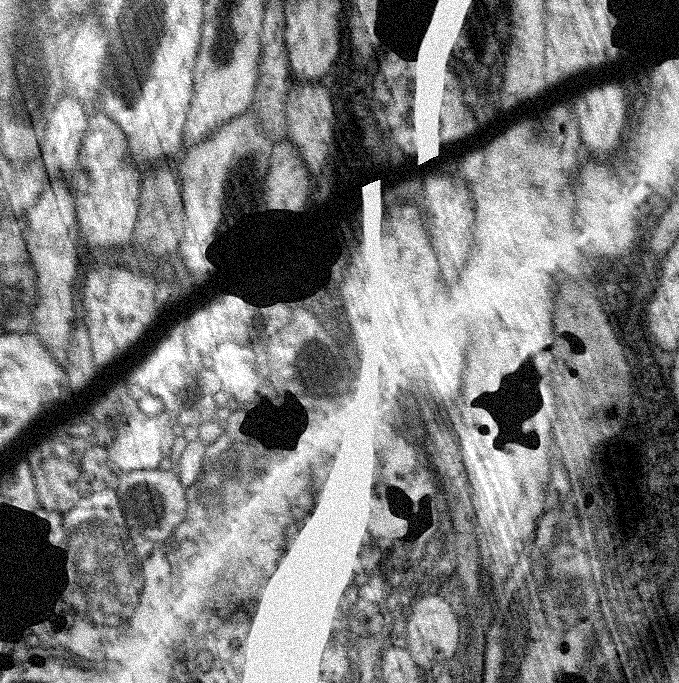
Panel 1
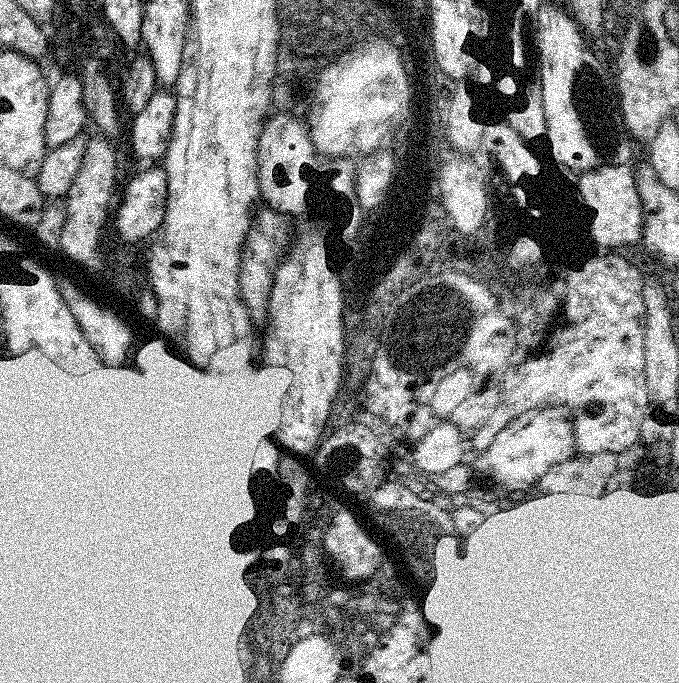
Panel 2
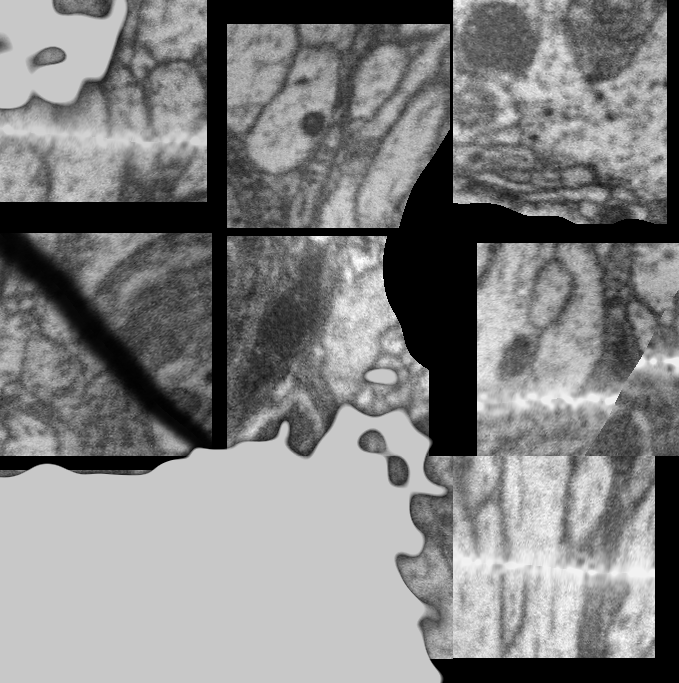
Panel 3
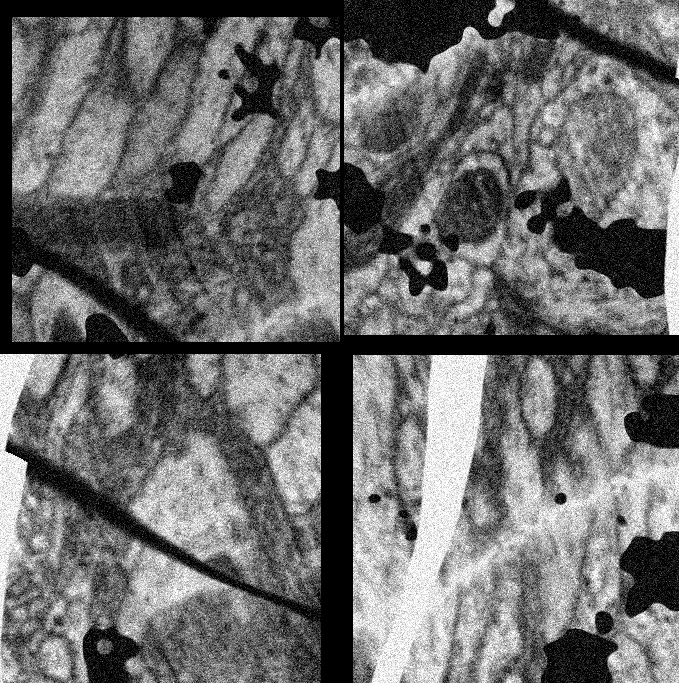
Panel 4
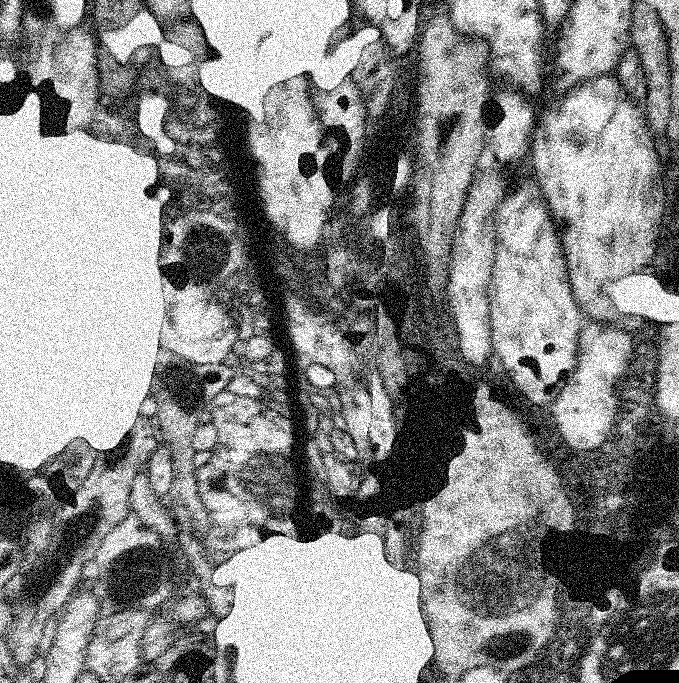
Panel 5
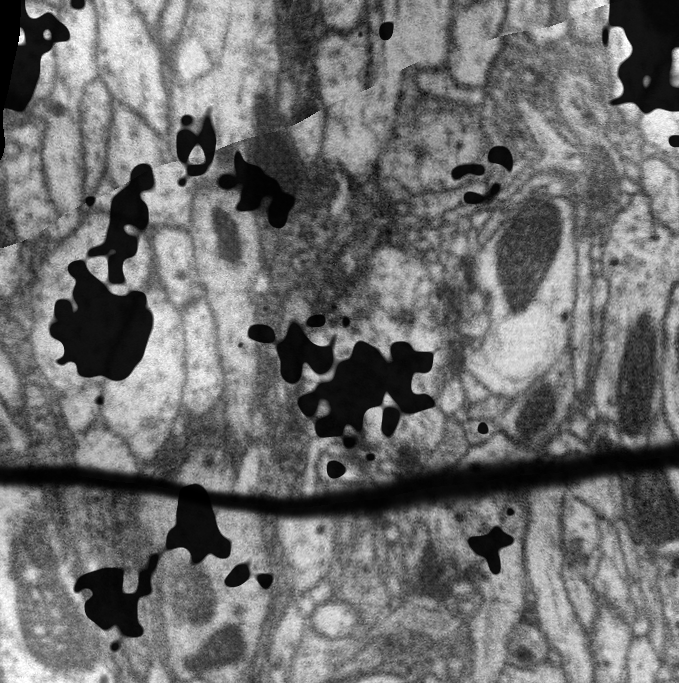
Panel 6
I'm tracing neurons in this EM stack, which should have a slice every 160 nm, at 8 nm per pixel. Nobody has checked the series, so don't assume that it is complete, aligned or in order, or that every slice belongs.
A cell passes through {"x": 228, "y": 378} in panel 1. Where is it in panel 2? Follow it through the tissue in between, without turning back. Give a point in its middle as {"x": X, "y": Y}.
{"x": 436, "y": 454}

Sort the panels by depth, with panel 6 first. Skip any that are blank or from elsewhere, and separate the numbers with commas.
6, 5, 4, 3, 2, 1

